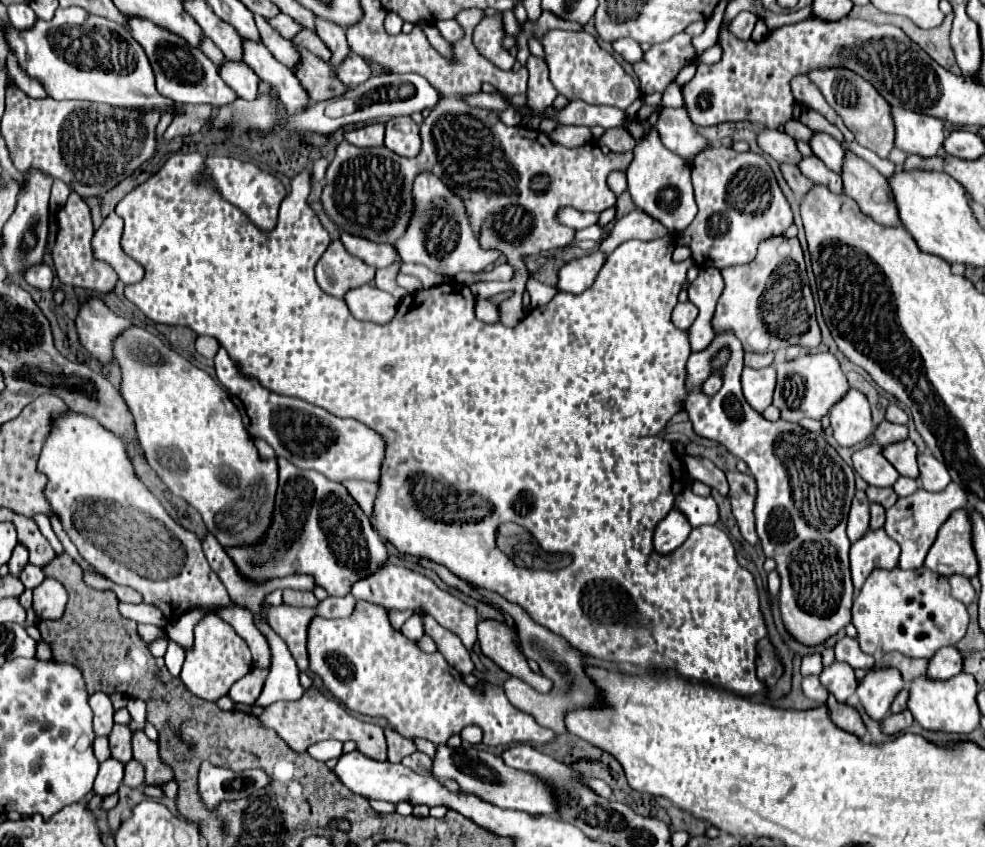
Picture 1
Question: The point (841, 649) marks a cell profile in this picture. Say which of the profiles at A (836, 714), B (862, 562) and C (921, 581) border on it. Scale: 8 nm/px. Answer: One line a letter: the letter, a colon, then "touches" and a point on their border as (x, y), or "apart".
A: apart
B: apart
C: touches (863, 650)

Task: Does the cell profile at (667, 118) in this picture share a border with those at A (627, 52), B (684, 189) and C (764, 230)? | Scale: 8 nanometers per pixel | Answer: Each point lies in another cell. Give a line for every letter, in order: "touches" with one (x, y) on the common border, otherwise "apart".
A: apart
B: touches (668, 148)
C: touches (697, 154)

